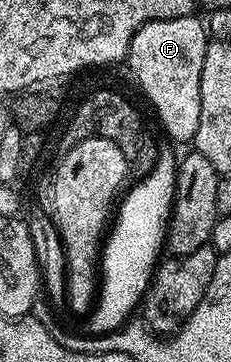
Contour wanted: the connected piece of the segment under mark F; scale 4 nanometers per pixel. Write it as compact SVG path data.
M196 16L148 22L138 28L138 32L134 32L134 40L130 40L126 66L132 69L141 92L156 109L173 143L191 143L198 132L202 64L206 60L209 41L210 35Z

